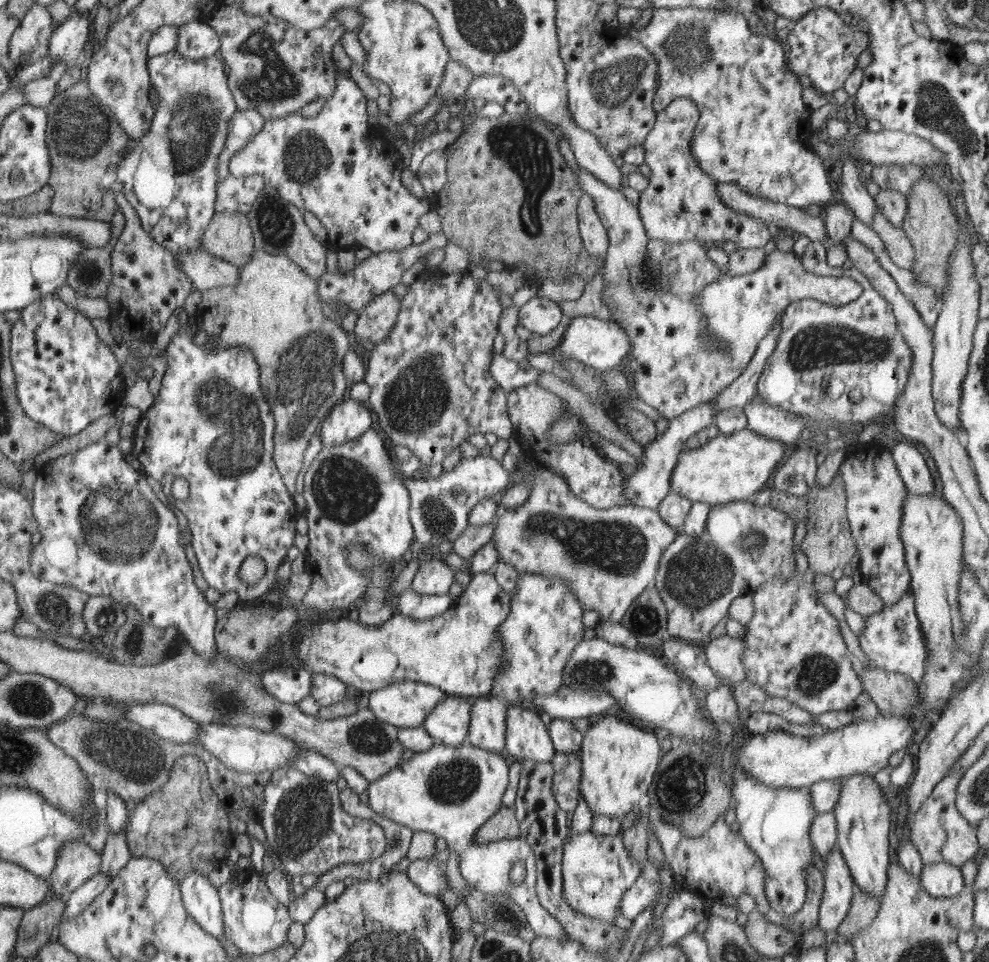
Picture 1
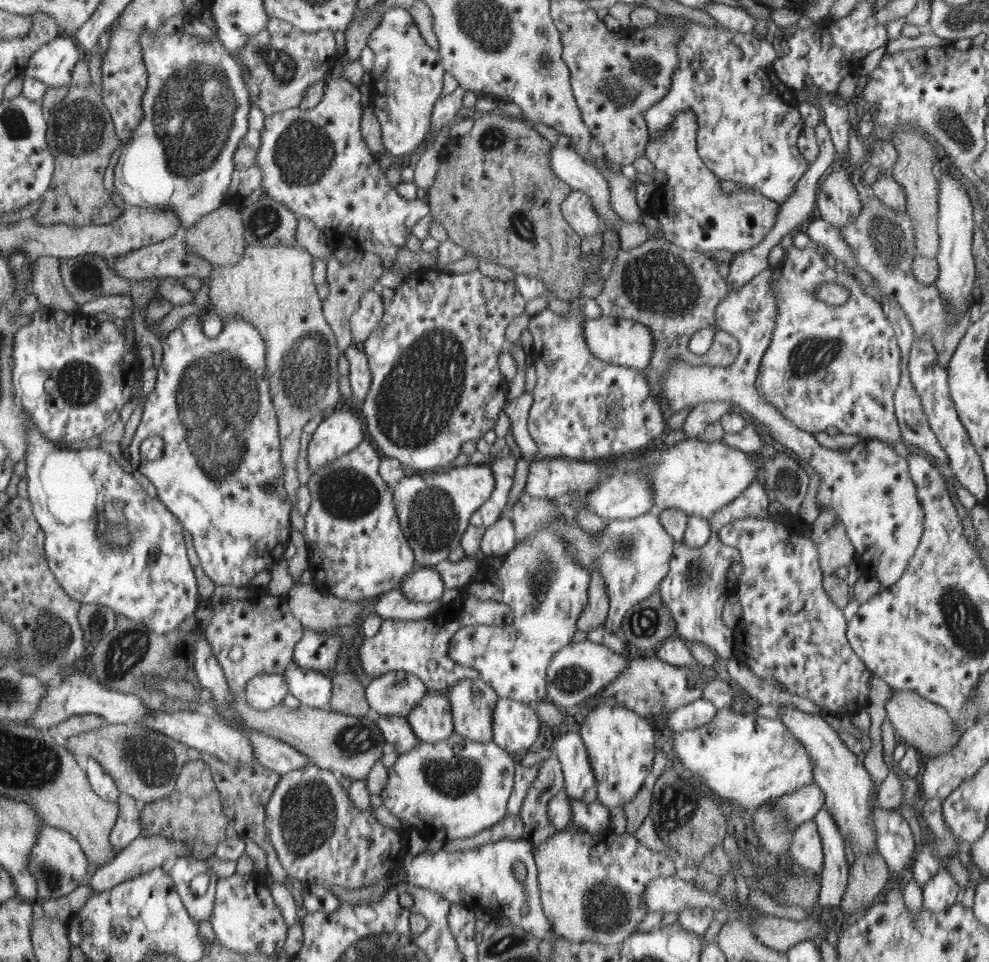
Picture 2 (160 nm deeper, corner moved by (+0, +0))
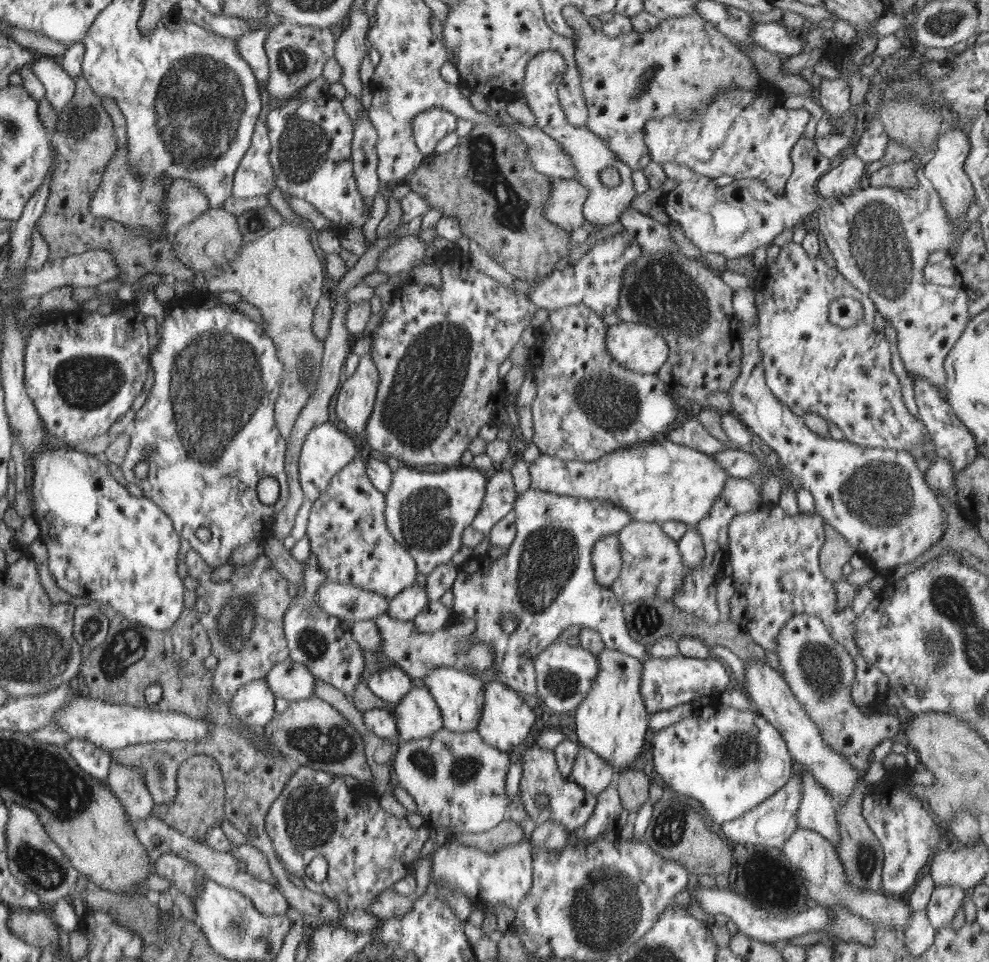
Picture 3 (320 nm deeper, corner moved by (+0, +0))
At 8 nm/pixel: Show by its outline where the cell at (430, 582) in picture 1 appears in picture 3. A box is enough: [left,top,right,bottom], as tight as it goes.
[389,581,429,621]

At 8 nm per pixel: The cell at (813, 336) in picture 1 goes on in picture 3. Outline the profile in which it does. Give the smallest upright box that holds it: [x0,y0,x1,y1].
[756,241,929,454]

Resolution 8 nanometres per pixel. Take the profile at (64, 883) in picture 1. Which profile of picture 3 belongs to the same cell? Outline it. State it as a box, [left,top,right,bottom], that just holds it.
[7,803,80,907]

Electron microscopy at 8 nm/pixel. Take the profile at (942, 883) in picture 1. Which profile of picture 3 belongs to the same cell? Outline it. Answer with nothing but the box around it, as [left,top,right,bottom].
[927,886,965,930]

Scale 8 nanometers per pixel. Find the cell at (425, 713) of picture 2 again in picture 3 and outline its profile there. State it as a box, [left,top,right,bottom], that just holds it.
[392,684,443,742]

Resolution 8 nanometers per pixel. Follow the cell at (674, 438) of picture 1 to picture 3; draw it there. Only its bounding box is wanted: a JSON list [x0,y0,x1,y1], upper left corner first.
[452,486,648,696]

